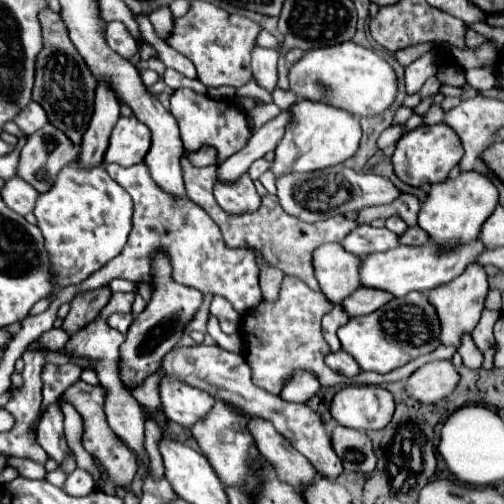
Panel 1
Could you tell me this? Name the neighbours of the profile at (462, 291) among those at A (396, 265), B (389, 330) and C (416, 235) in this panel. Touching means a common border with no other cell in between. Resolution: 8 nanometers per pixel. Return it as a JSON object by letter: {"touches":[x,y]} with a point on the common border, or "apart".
{"A":{"touches":[453,278]},"B":{"touches":[437,317]},"C":"apart"}

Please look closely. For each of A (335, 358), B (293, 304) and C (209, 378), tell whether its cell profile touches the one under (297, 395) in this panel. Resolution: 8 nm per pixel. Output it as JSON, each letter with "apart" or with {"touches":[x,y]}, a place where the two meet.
{"A":"apart","B":{"touches":[303,371]},"C":{"touches":[291,401]}}

